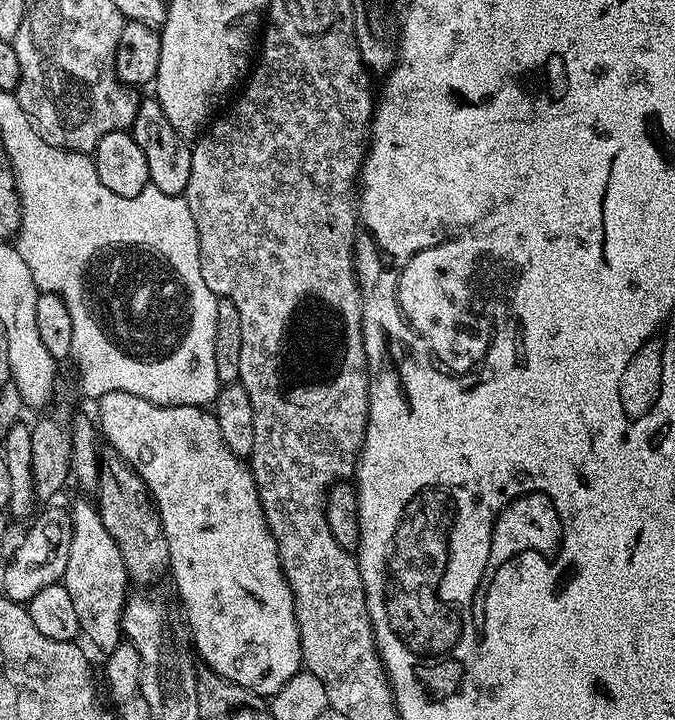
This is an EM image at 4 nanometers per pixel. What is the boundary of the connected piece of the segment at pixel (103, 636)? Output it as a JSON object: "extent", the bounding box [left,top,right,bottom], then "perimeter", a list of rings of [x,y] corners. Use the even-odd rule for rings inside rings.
{"extent":[62,499,130,654],"perimeter":[[[91,499],[70,504],[70,515],[70,558],[66,558],[62,583],[66,590],[70,590],[83,639],[88,639],[94,647],[101,648],[101,653],[107,654],[122,643],[124,601],[130,595],[128,571],[117,543],[103,526],[97,505]]]}

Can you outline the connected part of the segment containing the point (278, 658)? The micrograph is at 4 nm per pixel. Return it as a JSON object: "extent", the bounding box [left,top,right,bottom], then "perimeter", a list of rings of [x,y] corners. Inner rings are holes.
{"extent":[98,392,302,698],"perimeter":[[[111,392],[105,396],[100,397],[98,401],[98,407],[100,407],[100,424],[98,420],[98,428],[106,439],[107,447],[113,448],[123,458],[130,467],[144,480],[145,486],[148,488],[148,493],[152,498],[153,503],[156,506],[157,511],[160,514],[161,524],[164,527],[166,534],[166,542],[169,543],[169,562],[168,567],[170,569],[170,580],[176,583],[176,592],[180,595],[180,600],[184,603],[184,612],[188,615],[188,624],[192,627],[192,640],[196,643],[195,655],[205,660],[207,667],[211,671],[215,672],[216,675],[226,678],[230,683],[242,686],[246,690],[250,690],[255,696],[262,696],[265,698],[270,698],[278,690],[282,690],[282,686],[286,684],[298,671],[301,671],[302,661],[300,658],[300,635],[298,634],[298,622],[296,621],[296,611],[294,610],[294,598],[292,597],[292,591],[290,586],[286,582],[284,577],[284,571],[280,565],[280,559],[278,558],[278,546],[274,542],[274,534],[270,534],[270,526],[266,522],[264,517],[264,511],[262,510],[262,502],[258,498],[258,490],[256,489],[256,483],[252,477],[251,467],[241,457],[234,454],[234,450],[230,450],[230,446],[226,446],[226,442],[222,438],[222,430],[218,430],[218,422],[216,421],[215,415],[211,411],[205,410],[203,407],[197,406],[195,404],[183,404],[182,406],[166,406],[165,404],[152,404],[146,398],[138,398],[134,394],[126,394],[125,392]]]}

